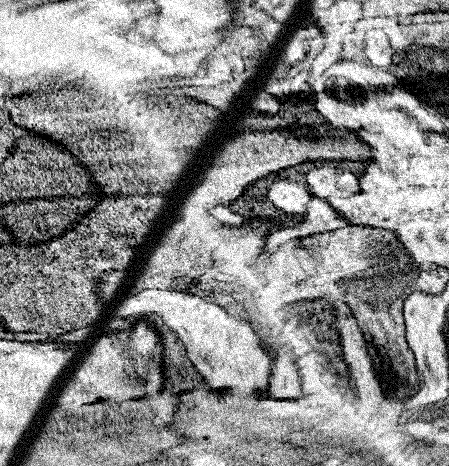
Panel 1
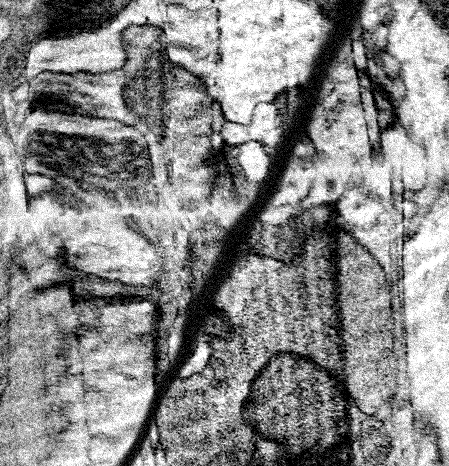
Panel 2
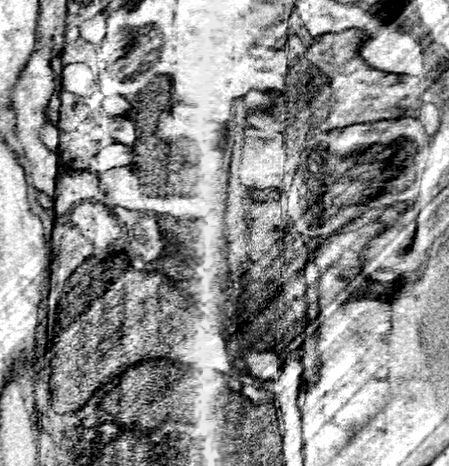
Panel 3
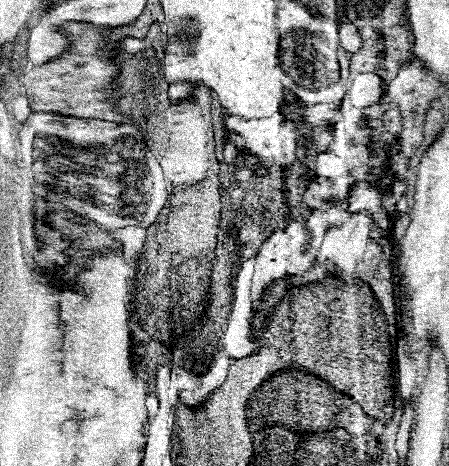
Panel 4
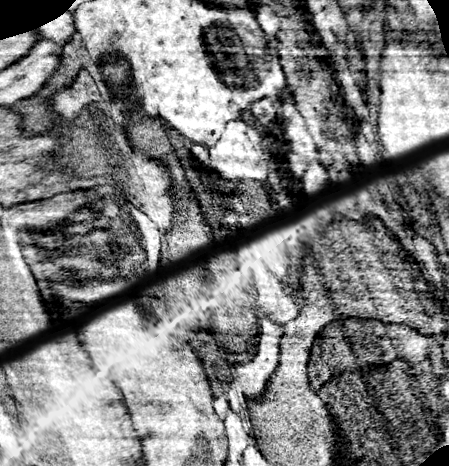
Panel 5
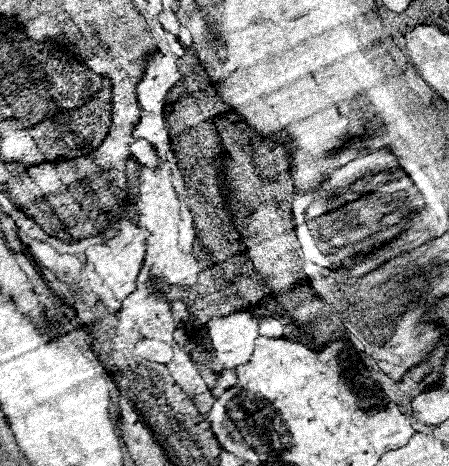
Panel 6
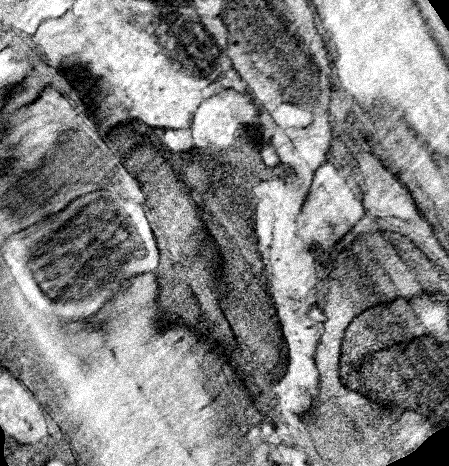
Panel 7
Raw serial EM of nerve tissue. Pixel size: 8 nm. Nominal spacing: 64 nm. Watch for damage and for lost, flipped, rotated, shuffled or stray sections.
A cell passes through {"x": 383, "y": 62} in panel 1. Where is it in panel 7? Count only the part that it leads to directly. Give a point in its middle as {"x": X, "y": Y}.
{"x": 207, "y": 3}

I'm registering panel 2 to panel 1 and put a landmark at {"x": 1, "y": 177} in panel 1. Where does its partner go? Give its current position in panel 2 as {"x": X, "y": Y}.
{"x": 316, "y": 436}

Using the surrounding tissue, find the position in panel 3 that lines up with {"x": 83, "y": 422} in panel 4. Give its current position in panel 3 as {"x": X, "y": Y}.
{"x": 365, "y": 431}

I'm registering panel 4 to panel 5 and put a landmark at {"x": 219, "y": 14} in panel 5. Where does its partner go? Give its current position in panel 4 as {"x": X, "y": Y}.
{"x": 303, "y": 16}

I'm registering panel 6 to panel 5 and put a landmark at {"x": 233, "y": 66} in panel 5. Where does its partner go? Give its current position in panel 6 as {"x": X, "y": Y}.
{"x": 251, "y": 412}

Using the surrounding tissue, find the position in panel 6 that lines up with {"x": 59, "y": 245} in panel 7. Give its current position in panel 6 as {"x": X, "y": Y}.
{"x": 390, "y": 224}

